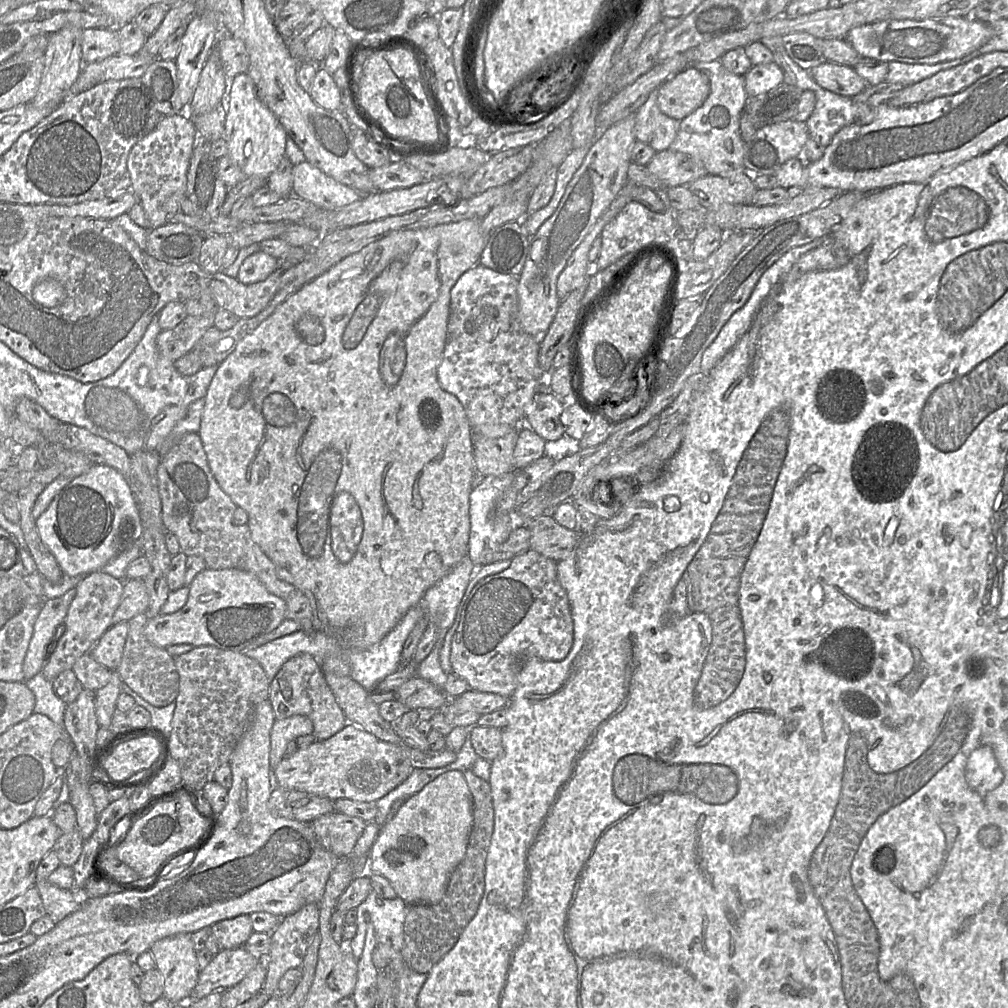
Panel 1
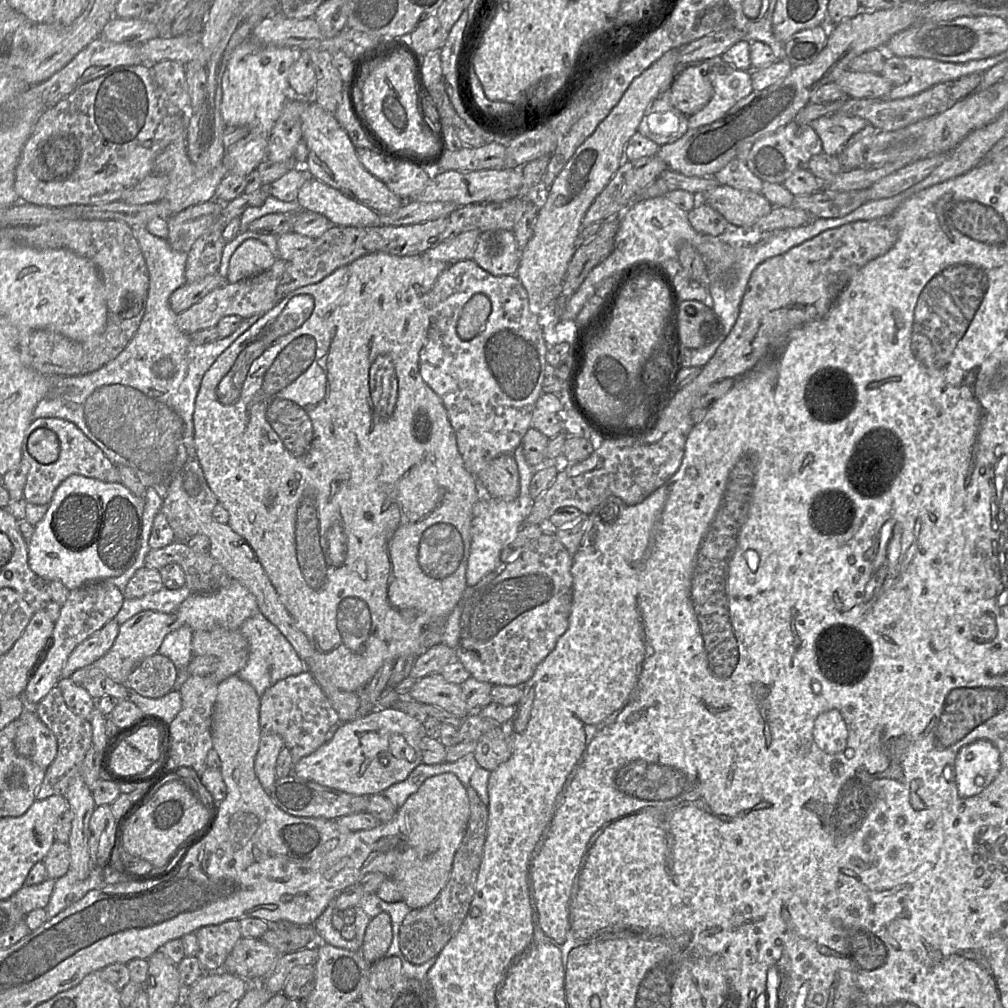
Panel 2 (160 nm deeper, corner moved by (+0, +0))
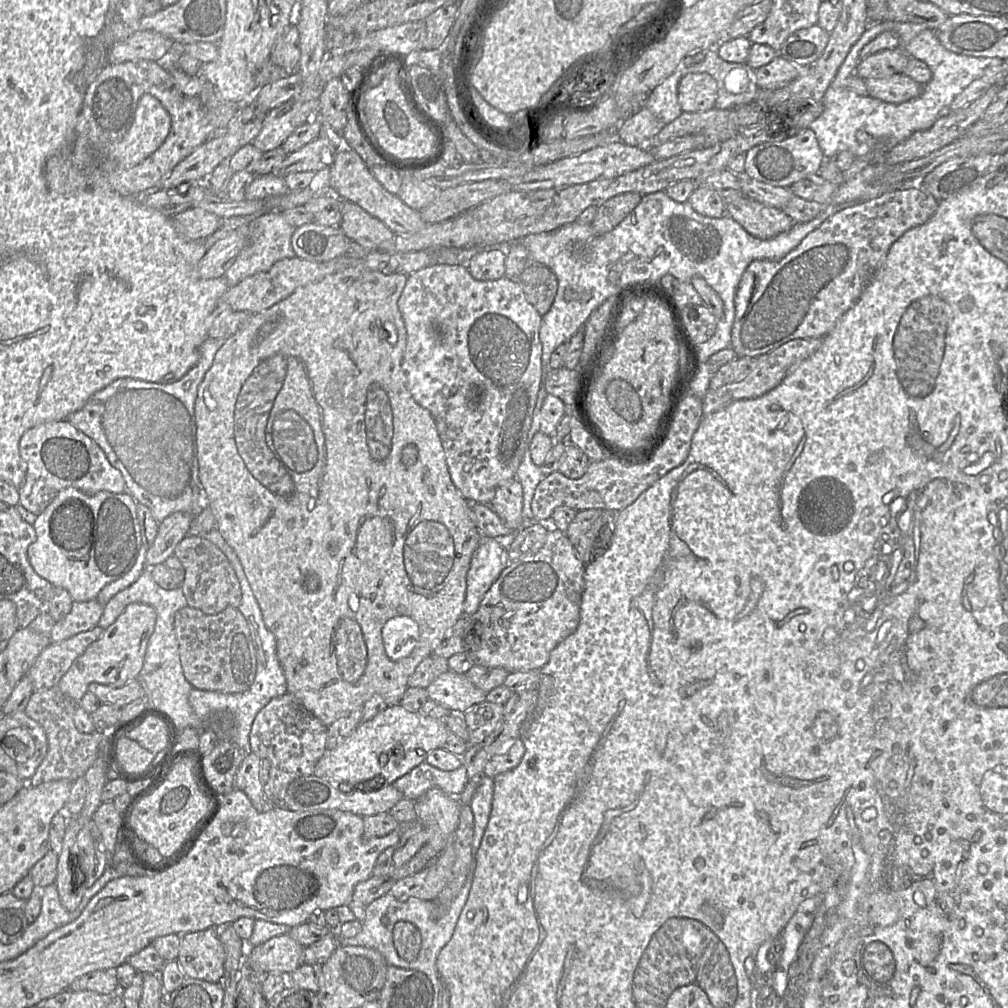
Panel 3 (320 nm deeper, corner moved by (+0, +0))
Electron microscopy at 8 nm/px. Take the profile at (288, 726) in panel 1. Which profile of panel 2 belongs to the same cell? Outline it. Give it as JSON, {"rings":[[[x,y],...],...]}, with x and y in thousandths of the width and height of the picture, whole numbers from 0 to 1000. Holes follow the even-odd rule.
{"rings":[[[261,728],[259,730],[253,751],[252,764],[261,783],[266,787],[274,775],[274,755],[282,741],[282,735],[277,729]]]}

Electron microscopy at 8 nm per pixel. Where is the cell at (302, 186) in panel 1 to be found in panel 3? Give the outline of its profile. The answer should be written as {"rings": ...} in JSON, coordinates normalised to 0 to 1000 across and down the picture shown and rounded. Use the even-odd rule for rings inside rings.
{"rings":[[[339,197],[339,217],[336,225],[343,234],[364,247],[374,247],[383,239],[391,236],[388,227],[374,215],[351,201]]]}

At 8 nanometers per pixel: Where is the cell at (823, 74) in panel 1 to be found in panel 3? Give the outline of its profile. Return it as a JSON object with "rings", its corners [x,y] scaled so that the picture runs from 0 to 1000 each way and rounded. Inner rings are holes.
{"rings":[[[896,73],[878,77],[860,77],[861,94],[881,102],[895,102],[914,94],[916,84]]]}

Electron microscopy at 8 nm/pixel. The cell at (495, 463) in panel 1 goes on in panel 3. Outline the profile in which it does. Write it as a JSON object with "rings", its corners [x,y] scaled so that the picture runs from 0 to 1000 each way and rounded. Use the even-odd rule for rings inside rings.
{"rings":[[[513,474],[505,476],[504,478],[499,481],[496,481],[492,485],[491,492],[488,498],[486,499],[486,502],[495,511],[500,520],[509,527],[514,527],[517,523],[519,523],[525,518],[531,518],[523,517],[519,513],[519,483]]]}

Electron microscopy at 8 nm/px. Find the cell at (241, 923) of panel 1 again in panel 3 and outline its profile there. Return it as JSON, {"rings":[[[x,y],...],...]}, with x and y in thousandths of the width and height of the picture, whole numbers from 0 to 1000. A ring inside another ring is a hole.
{"rings":[[[213,921],[187,925],[179,929],[176,954],[185,969],[218,974],[222,967],[224,942]]]}

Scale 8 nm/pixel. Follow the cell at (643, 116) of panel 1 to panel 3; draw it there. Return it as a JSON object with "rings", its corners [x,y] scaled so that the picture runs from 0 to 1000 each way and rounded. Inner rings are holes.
{"rings":[[[676,64],[654,83],[646,92],[644,92],[640,107],[655,118],[660,124],[668,121],[677,113],[676,105],[673,101],[673,84],[678,75],[683,72],[695,71],[695,67],[691,69],[684,69],[682,64]]]}

